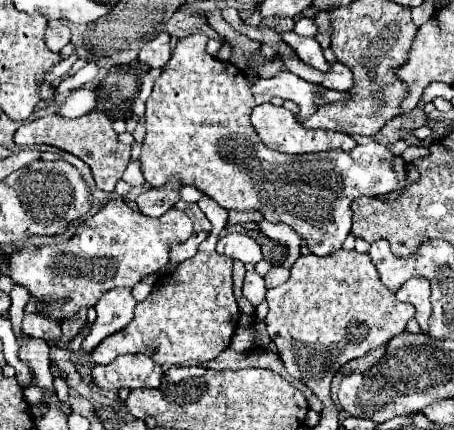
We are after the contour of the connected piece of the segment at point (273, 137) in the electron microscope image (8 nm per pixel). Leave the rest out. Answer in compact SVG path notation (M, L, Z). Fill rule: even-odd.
M272 103L258 105L250 113L250 121L252 121L252 125L254 125L260 141L264 141L264 145L268 145L274 151L288 153L288 155L304 155L304 153L318 153L318 151L330 151L330 149L350 151L350 149L356 147L356 141L352 137L348 137L346 133L326 131L326 129L306 129L306 127L302 127L296 121L294 113L290 113L284 107L276 107Z

